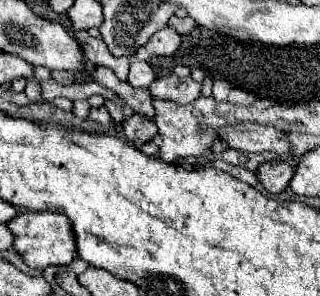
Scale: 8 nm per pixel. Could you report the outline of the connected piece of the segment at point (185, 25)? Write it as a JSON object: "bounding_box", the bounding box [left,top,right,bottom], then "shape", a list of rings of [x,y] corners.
{"bounding_box":[169,17,197,33],"shape":[[[171,17],[171,19],[169,19],[169,25],[175,27],[179,33],[191,33],[191,31],[197,27],[197,23],[195,23],[191,17],[185,17],[185,19]]]}

